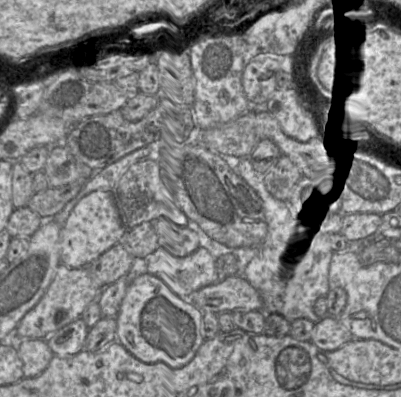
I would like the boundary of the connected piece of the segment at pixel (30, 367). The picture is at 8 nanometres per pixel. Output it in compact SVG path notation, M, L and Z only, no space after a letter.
M44 339L17 341L17 351L23 363L23 376L25 378L40 375L54 357L54 353Z

